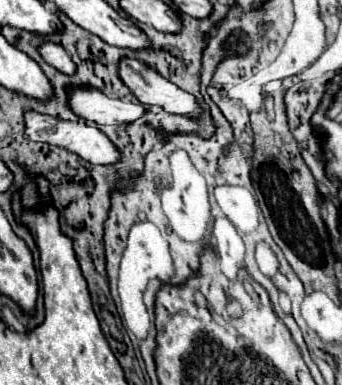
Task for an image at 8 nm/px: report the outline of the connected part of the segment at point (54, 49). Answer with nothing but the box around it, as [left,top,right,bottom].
[38,40,76,74]

